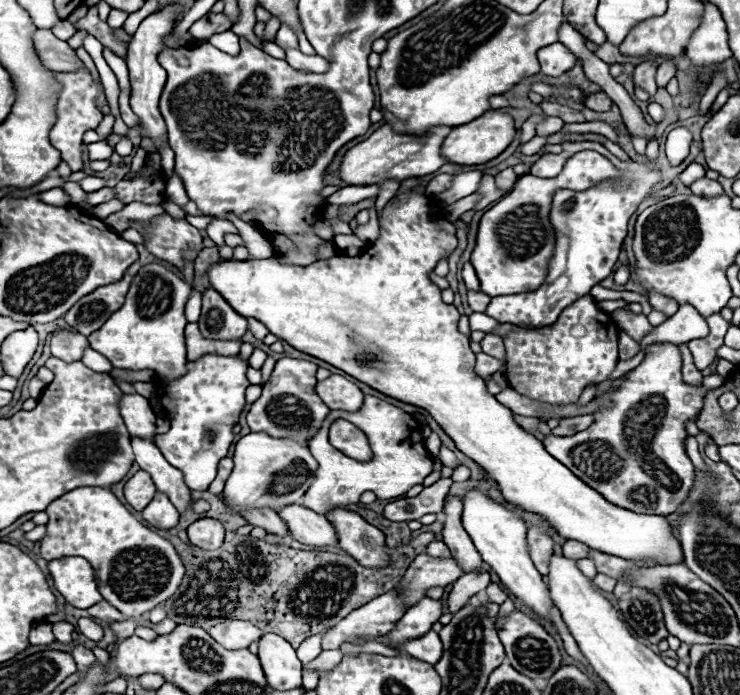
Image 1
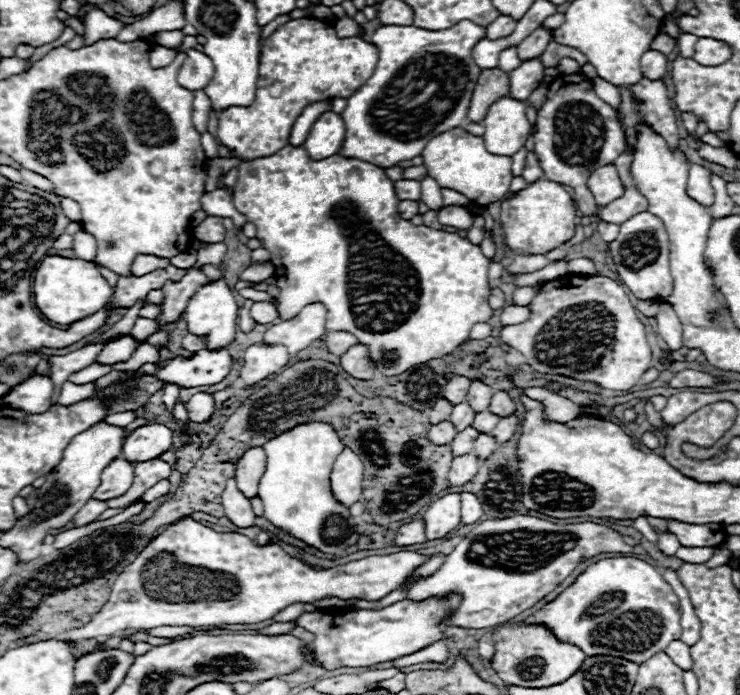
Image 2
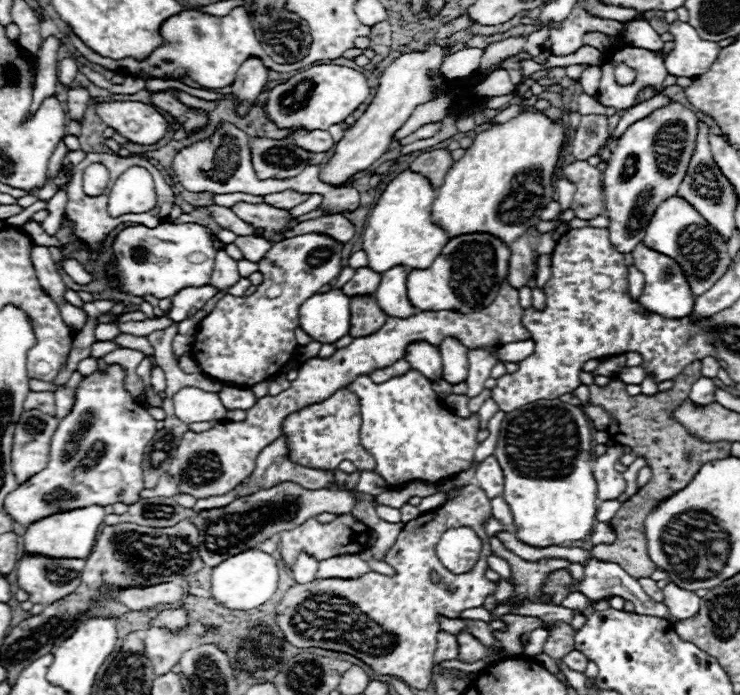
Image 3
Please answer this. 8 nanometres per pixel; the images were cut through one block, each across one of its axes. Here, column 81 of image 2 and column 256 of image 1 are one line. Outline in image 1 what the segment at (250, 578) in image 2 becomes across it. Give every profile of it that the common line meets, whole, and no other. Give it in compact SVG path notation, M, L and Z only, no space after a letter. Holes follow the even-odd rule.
M232 620L226 624L212 626L208 634L212 634L212 638L216 638L216 642L220 642L226 650L248 648L254 640L262 636L262 632L246 620Z

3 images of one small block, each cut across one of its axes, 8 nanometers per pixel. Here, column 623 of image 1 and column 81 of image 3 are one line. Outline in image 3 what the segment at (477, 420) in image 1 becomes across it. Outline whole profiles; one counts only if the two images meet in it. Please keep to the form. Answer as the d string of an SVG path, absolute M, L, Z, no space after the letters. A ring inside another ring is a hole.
M86 506L86 508L76 508L76 510L40 518L26 528L24 550L36 552L36 554L48 554L52 558L86 558L92 552L92 546L96 542L96 534L104 522L104 516L106 512L102 506Z

